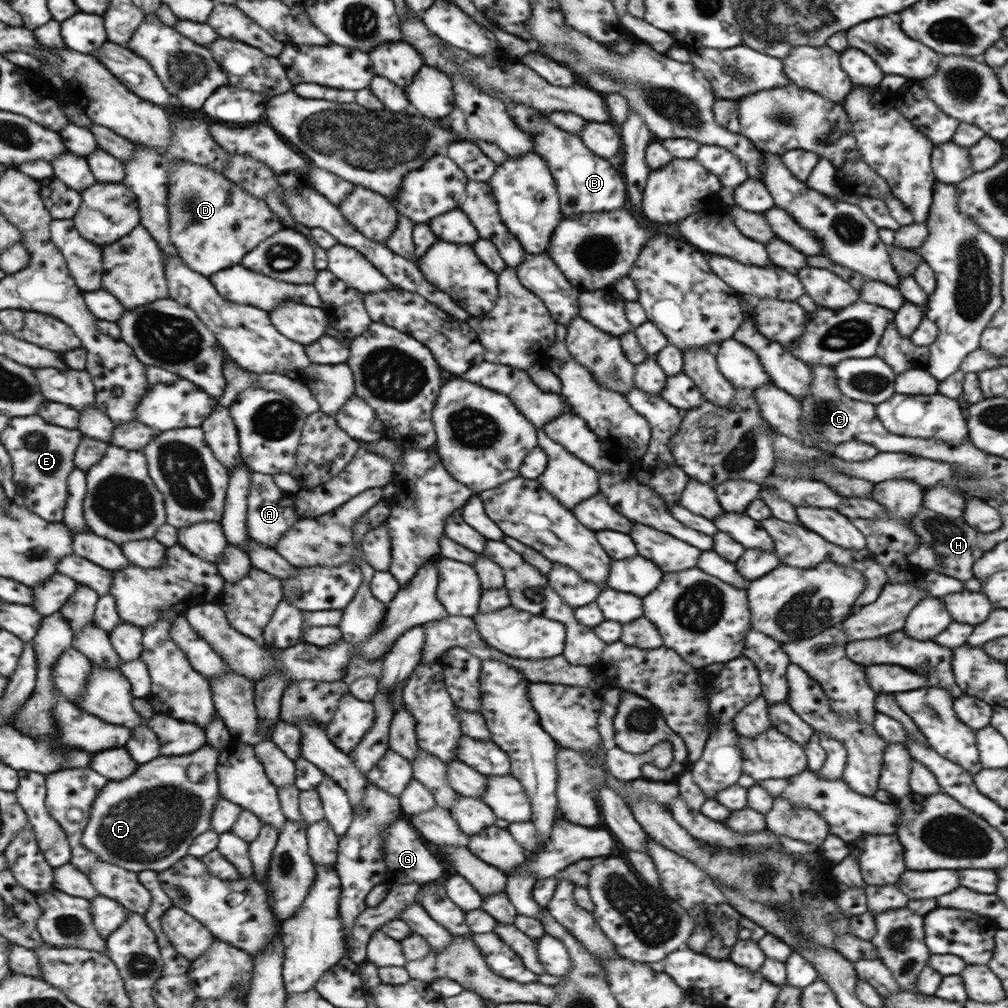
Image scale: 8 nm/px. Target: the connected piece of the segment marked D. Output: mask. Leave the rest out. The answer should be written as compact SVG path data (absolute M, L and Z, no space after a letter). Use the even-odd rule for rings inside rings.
M173 159L169 161L172 170L168 170L168 221L170 221L170 239L178 250L178 256L194 272L202 276L212 276L218 271L244 263L244 258L266 238L270 238L285 227L282 218L265 202L254 197L238 184L222 176L222 172L202 167L201 164Z

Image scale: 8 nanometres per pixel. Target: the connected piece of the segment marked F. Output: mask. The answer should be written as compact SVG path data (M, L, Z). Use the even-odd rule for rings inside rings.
M208 742L206 746L190 755L164 756L161 754L158 758L154 758L152 762L142 764L142 768L138 768L138 772L134 772L134 776L130 776L128 780L106 784L104 790L100 792L100 795L98 795L91 808L90 818L87 827L85 828L85 832L82 835L81 843L85 845L87 849L95 852L95 855L98 855L103 861L110 861L112 864L117 864L119 867L130 869L132 872L137 873L142 872L143 870L154 870L156 872L165 871L167 868L172 867L174 863L180 862L180 860L188 854L189 848L193 844L193 840L196 839L199 834L212 828L212 814L214 810L216 810L217 804L223 799L223 794L221 793L221 782L218 775L220 756L221 750L218 747L213 747ZM198 766L206 772L204 776L198 776Z

